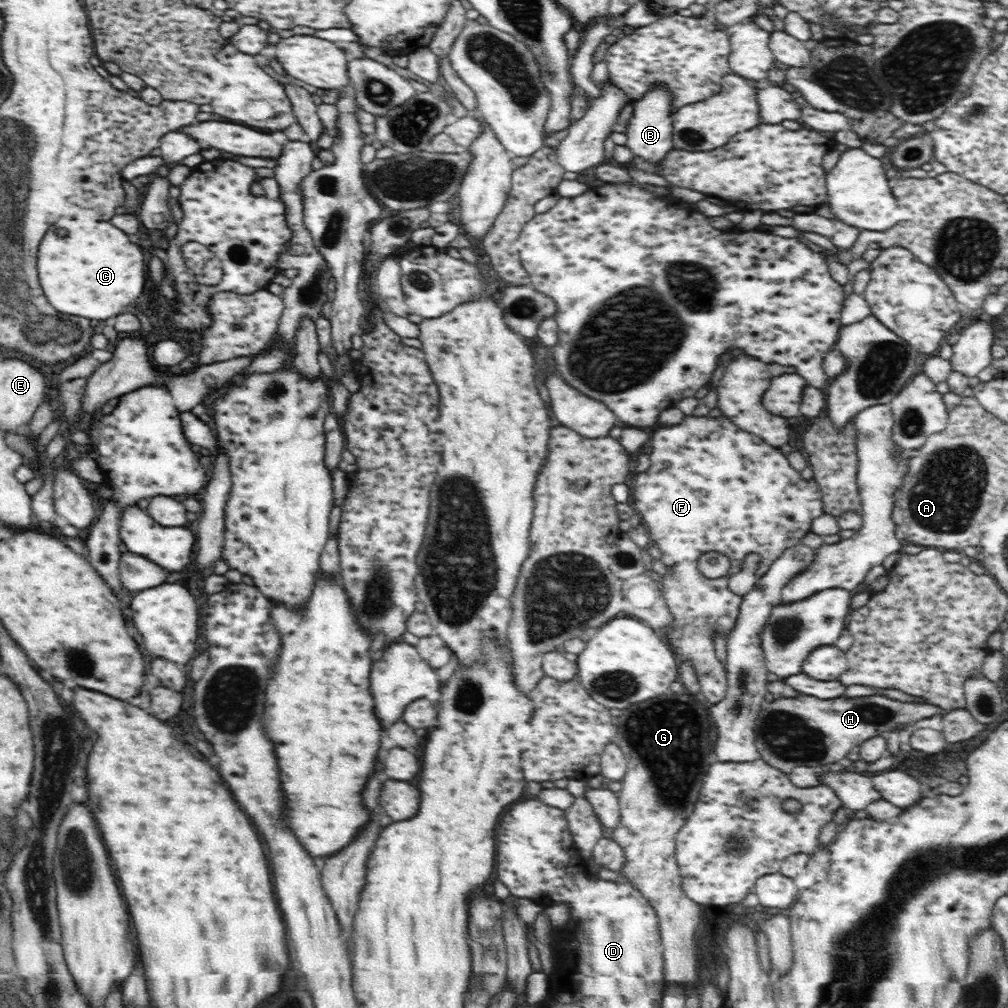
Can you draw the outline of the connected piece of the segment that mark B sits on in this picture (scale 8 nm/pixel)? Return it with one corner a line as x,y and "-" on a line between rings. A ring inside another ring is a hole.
656,86
656,88
646,92
640,100
633,103
633,117
629,121
627,142
629,149
632,149
633,158
641,158
643,162
649,164
659,164
655,168
662,166
662,160
669,150
673,149
672,133
673,124
671,112
671,94
667,88

